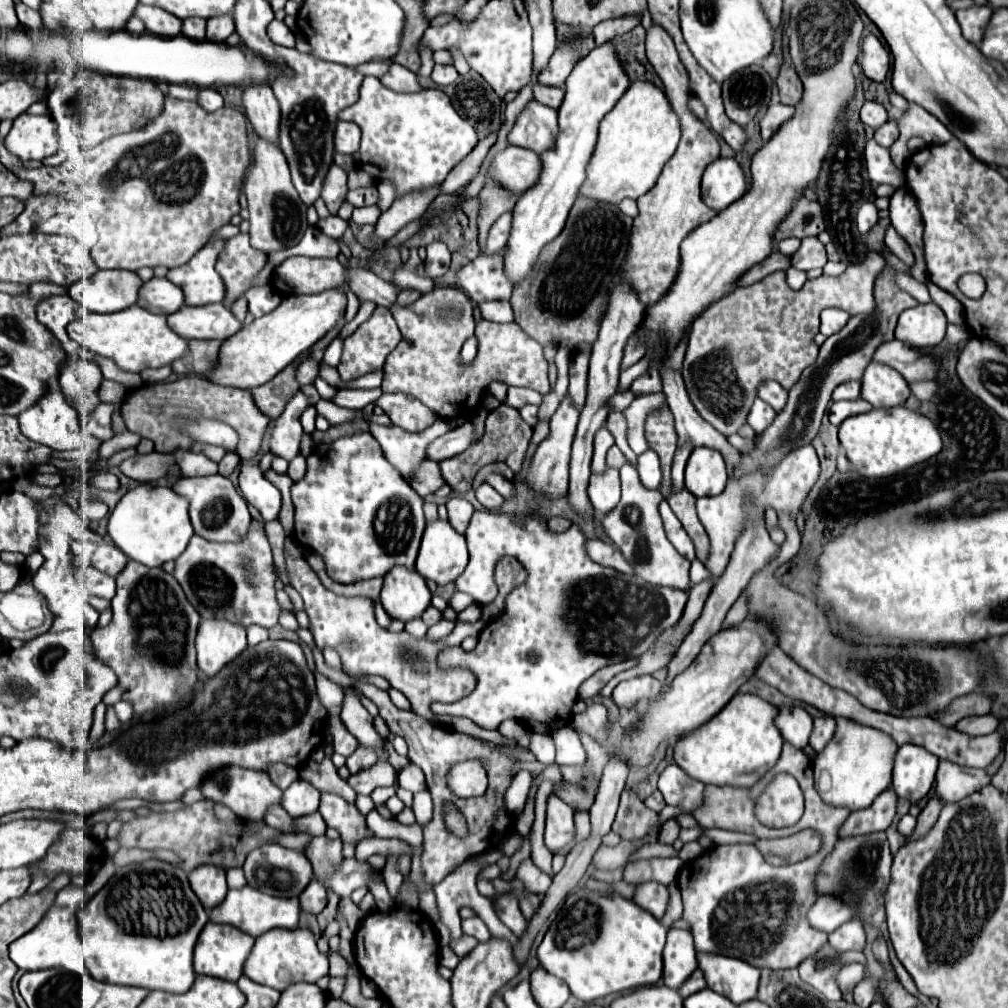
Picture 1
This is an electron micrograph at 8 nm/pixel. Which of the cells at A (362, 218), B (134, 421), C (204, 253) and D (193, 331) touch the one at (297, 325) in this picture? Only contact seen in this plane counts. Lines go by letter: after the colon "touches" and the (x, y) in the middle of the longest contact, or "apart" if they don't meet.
A: apart
B: touches (226, 385)
C: apart
D: touches (234, 333)

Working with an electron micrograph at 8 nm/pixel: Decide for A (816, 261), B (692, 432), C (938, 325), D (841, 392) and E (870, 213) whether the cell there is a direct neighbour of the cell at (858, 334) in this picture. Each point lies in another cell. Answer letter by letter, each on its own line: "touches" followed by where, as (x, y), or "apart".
A: apart
B: touches (740, 463)
C: touches (899, 316)
D: touches (842, 383)
E: apart

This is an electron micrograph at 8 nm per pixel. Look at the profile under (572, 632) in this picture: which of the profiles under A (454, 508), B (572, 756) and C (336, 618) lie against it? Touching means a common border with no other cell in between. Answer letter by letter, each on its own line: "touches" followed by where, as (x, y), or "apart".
A: touches (467, 525)
B: touches (559, 726)
C: touches (452, 668)

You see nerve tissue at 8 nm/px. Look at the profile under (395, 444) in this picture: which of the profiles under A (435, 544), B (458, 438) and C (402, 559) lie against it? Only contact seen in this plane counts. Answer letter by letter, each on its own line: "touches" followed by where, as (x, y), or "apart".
A: apart
B: touches (435, 438)
C: touches (386, 457)

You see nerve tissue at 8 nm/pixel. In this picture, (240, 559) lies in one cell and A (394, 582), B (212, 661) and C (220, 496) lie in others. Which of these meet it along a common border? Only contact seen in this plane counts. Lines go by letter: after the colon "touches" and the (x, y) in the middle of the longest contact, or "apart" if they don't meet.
A: apart
B: touches (225, 620)
C: touches (225, 541)

